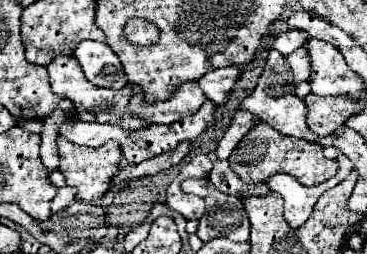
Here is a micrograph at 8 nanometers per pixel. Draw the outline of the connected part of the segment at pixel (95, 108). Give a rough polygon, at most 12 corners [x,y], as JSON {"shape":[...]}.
{"shape":[[74,56],[47,66],[53,92],[73,102],[73,116],[123,130],[149,126],[129,112],[133,88],[89,84]]}

